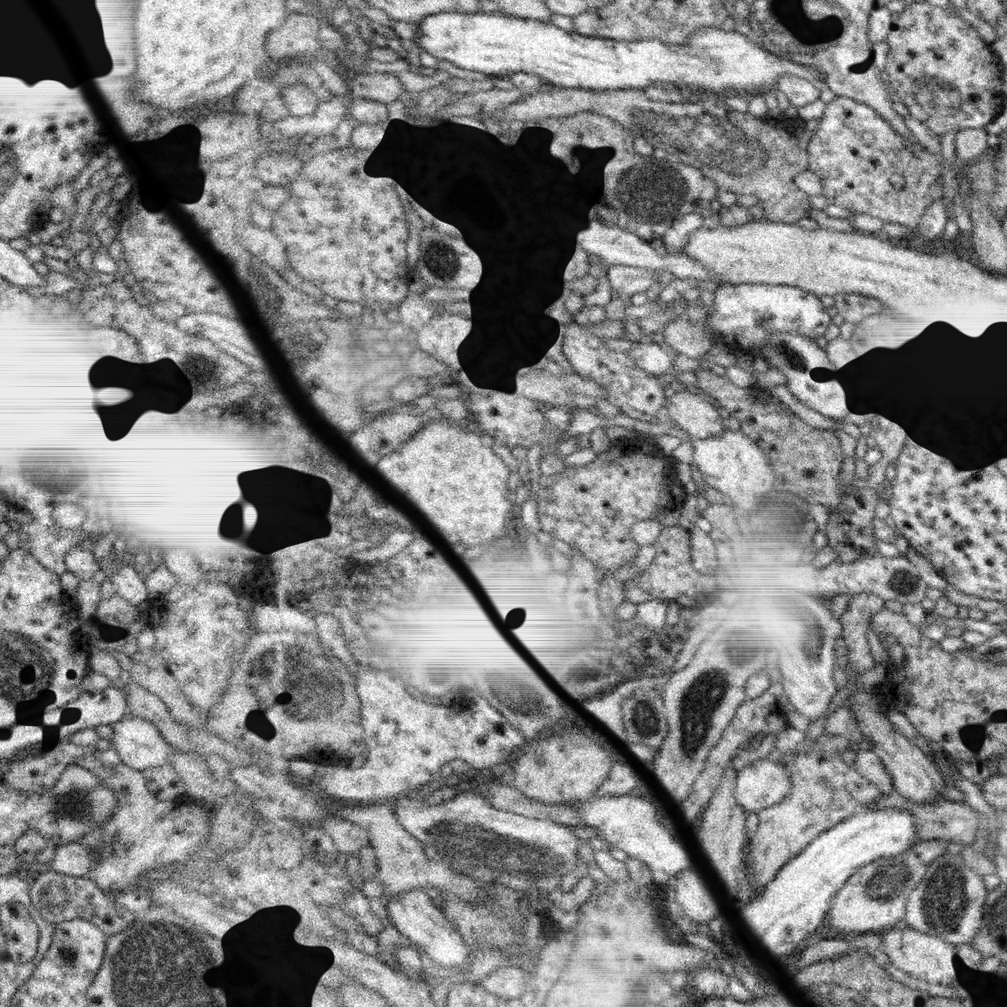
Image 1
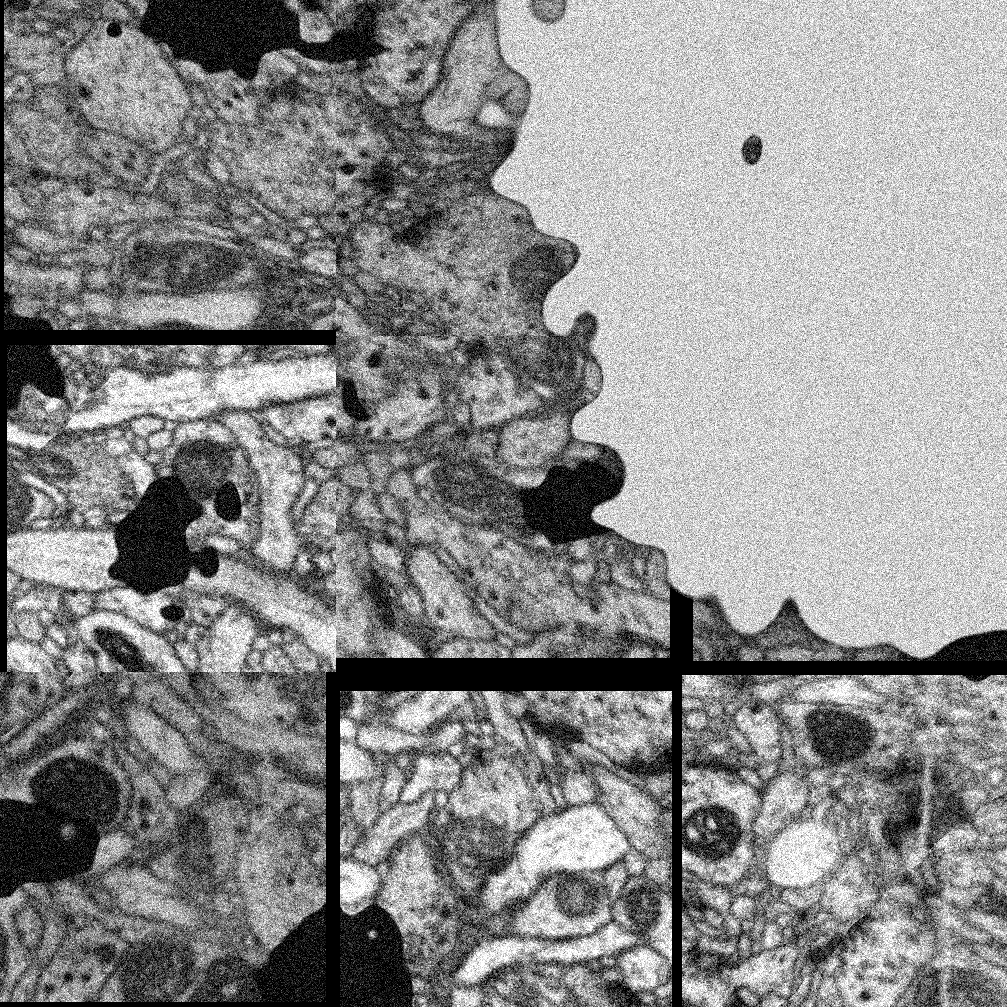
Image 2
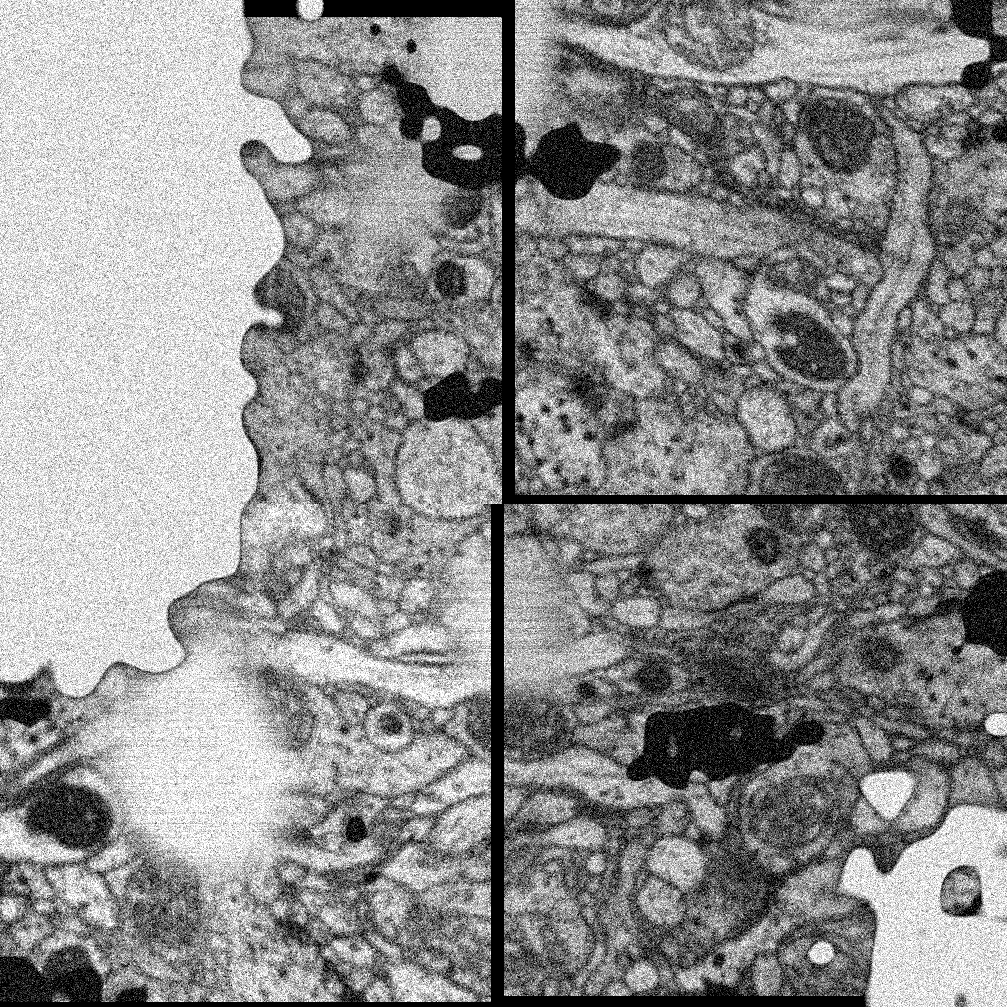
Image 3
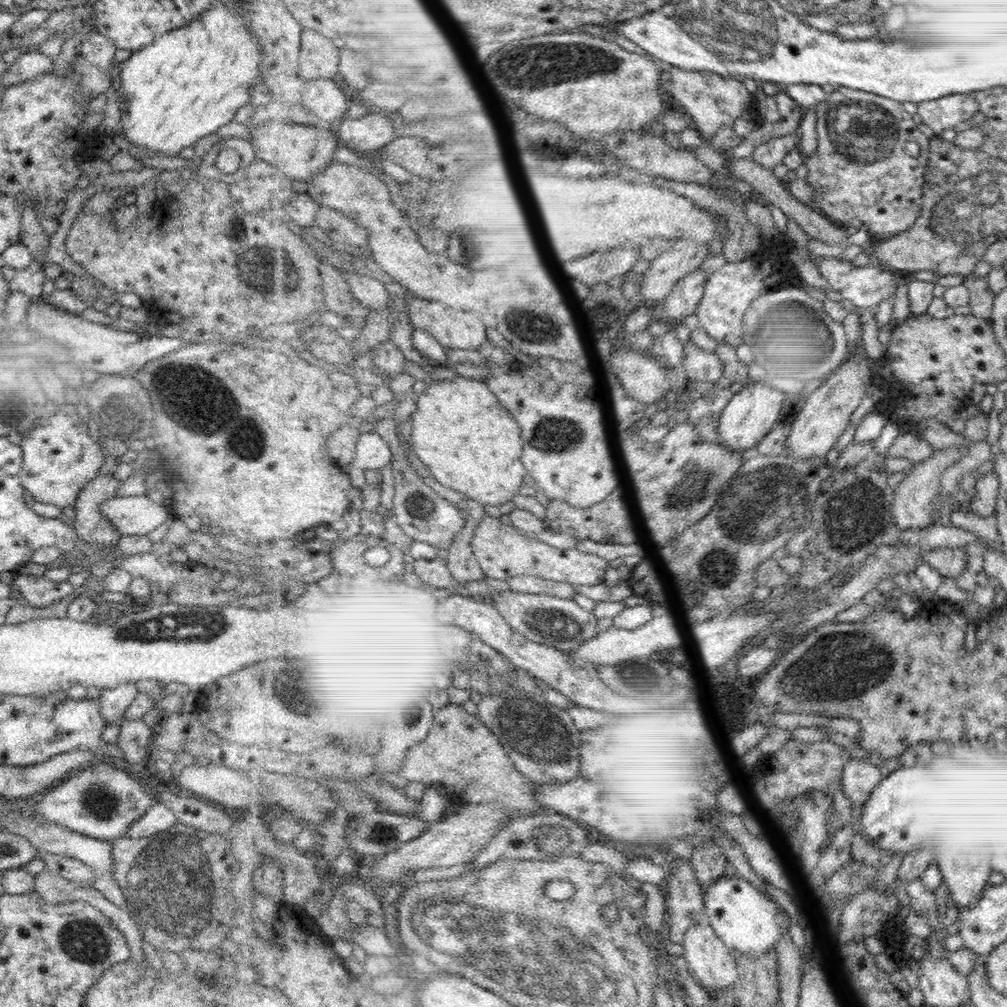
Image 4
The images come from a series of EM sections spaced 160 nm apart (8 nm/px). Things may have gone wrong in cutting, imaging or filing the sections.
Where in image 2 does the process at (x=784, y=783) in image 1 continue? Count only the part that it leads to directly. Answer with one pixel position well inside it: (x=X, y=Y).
(x=445, y=775)

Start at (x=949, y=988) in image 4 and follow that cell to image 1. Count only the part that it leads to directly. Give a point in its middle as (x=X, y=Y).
(x=924, y=955)

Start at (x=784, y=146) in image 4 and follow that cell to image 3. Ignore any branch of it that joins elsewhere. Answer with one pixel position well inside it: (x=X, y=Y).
(x=746, y=168)

